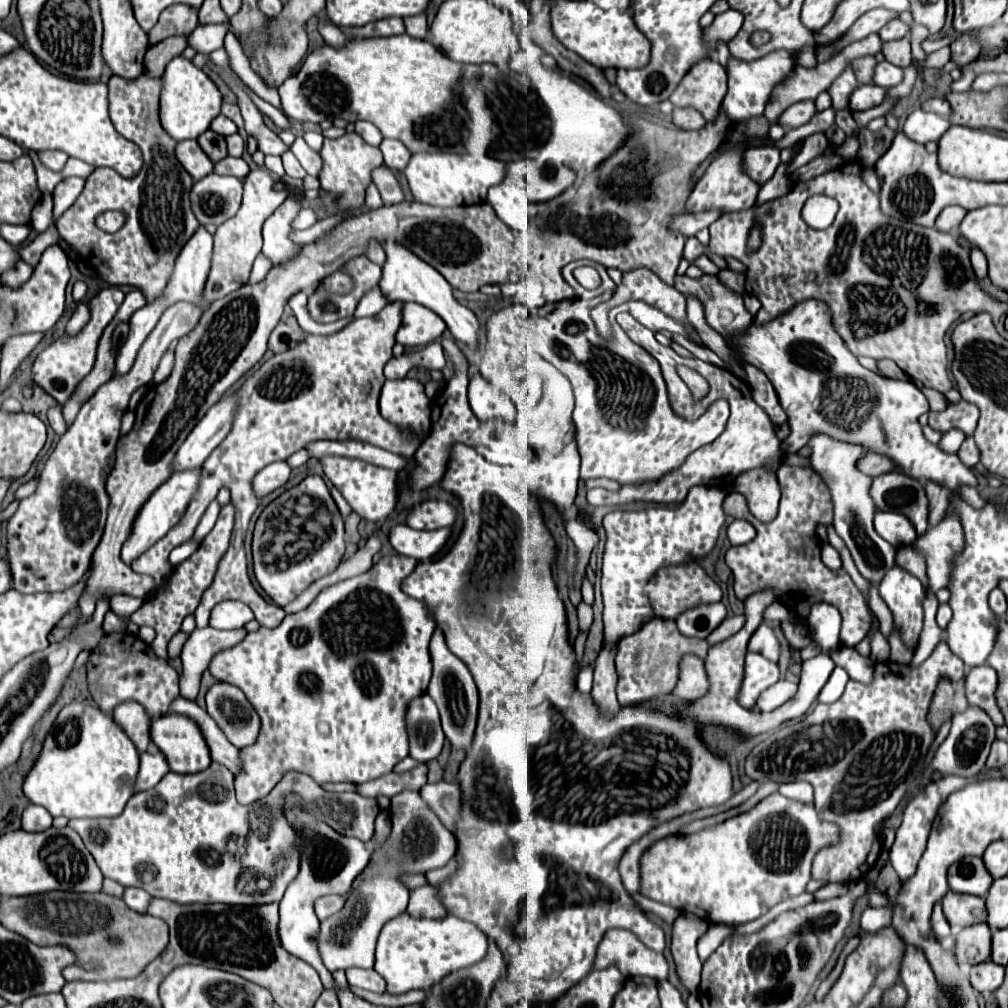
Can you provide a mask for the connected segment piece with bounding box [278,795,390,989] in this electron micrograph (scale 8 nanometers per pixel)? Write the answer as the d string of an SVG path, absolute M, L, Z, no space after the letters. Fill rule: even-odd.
M290 795L288 803L296 803L292 809L286 811L286 817L290 821L290 825L302 835L304 839L304 855L302 855L302 863L300 863L300 873L298 877L290 883L290 887L286 889L284 899L280 901L280 921L278 921L278 937L282 941L282 947L310 963L320 976L325 989L334 989L335 983L330 971L324 967L320 951L318 951L318 933L320 933L320 921L314 913L314 899L324 897L324 895L346 895L352 887L352 881L358 877L358 873L362 873L362 869L366 867L372 851L382 845L386 841L386 835L390 833L390 819L388 813L382 811L378 815L376 821L376 837L368 843L362 843L354 837L344 837L340 833L336 833L334 829L330 829L328 825L316 821L312 815L308 815L306 811L302 811L298 797Z

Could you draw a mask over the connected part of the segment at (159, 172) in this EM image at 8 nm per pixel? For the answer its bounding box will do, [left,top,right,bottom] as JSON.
[56,75,200,303]

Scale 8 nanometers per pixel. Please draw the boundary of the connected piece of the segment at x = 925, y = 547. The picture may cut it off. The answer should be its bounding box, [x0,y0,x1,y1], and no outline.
[918,517,962,593]

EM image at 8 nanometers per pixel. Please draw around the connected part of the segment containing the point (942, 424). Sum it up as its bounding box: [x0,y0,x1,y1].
[930,401,978,437]

